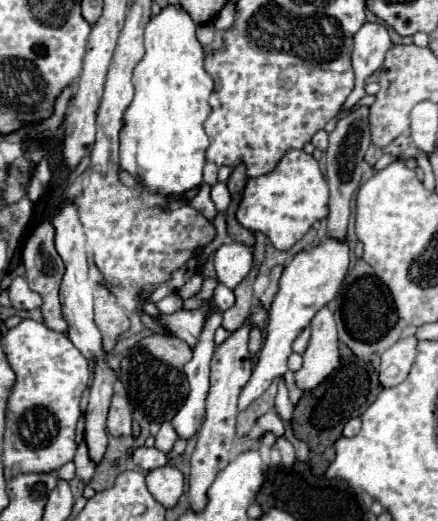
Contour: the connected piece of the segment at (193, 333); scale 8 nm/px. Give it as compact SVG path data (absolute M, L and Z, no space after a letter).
M202 306L200 310L178 310L176 314L170 316L160 316L160 320L152 320L150 316L146 316L142 310L138 310L142 316L142 322L154 330L154 332L164 332L166 328L178 336L180 340L184 340L190 348L196 348L198 340L200 340L200 332L204 326L204 318L208 314L208 308Z

